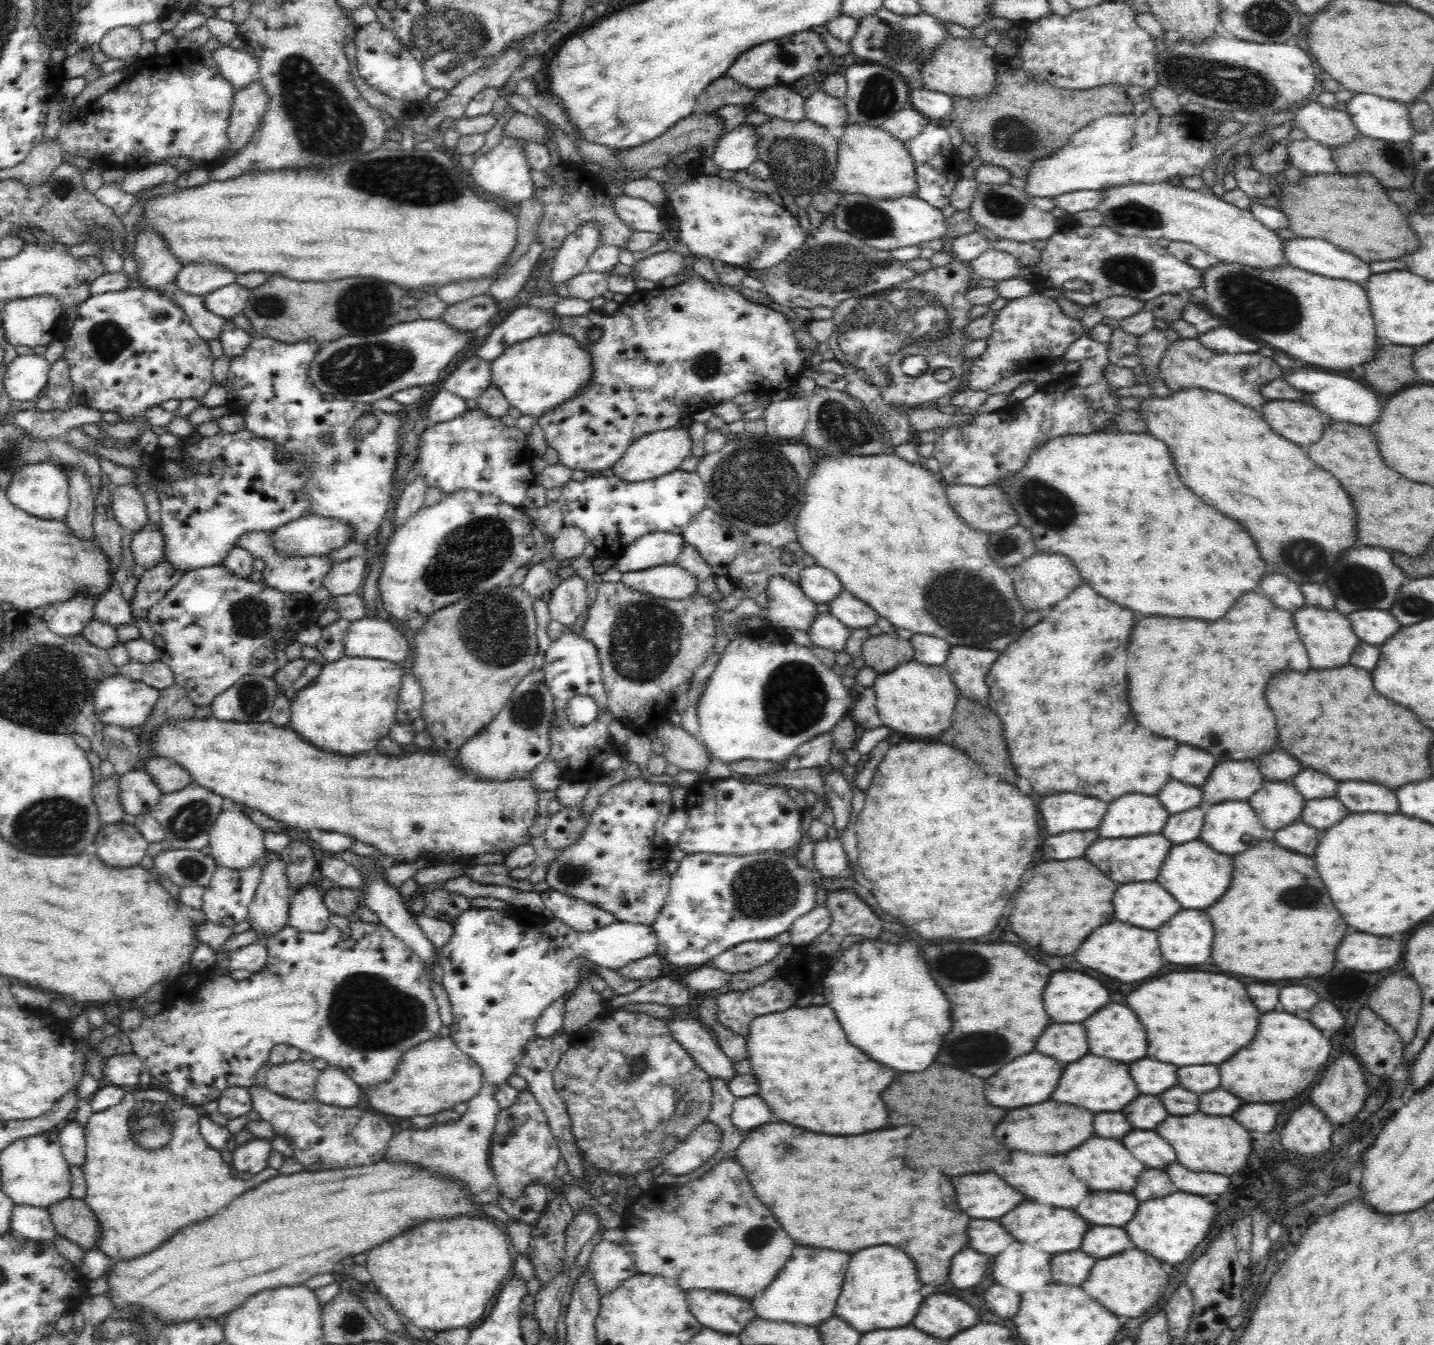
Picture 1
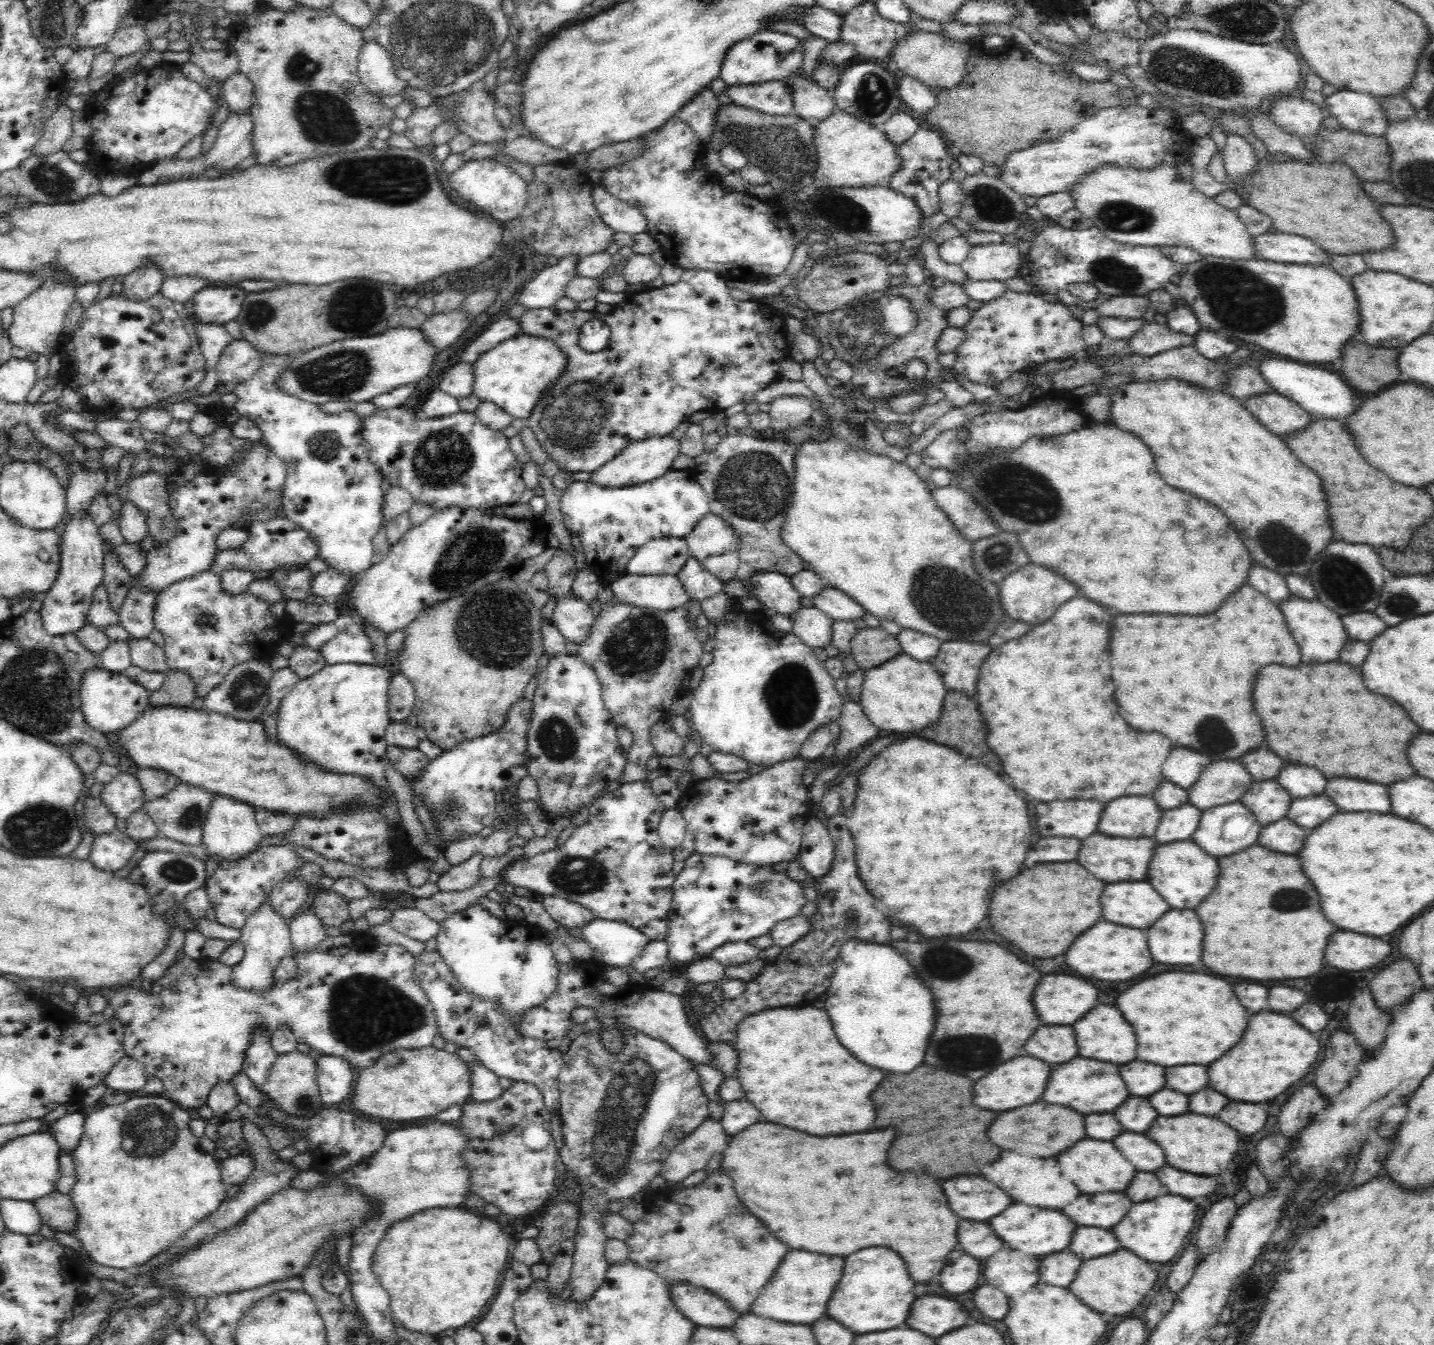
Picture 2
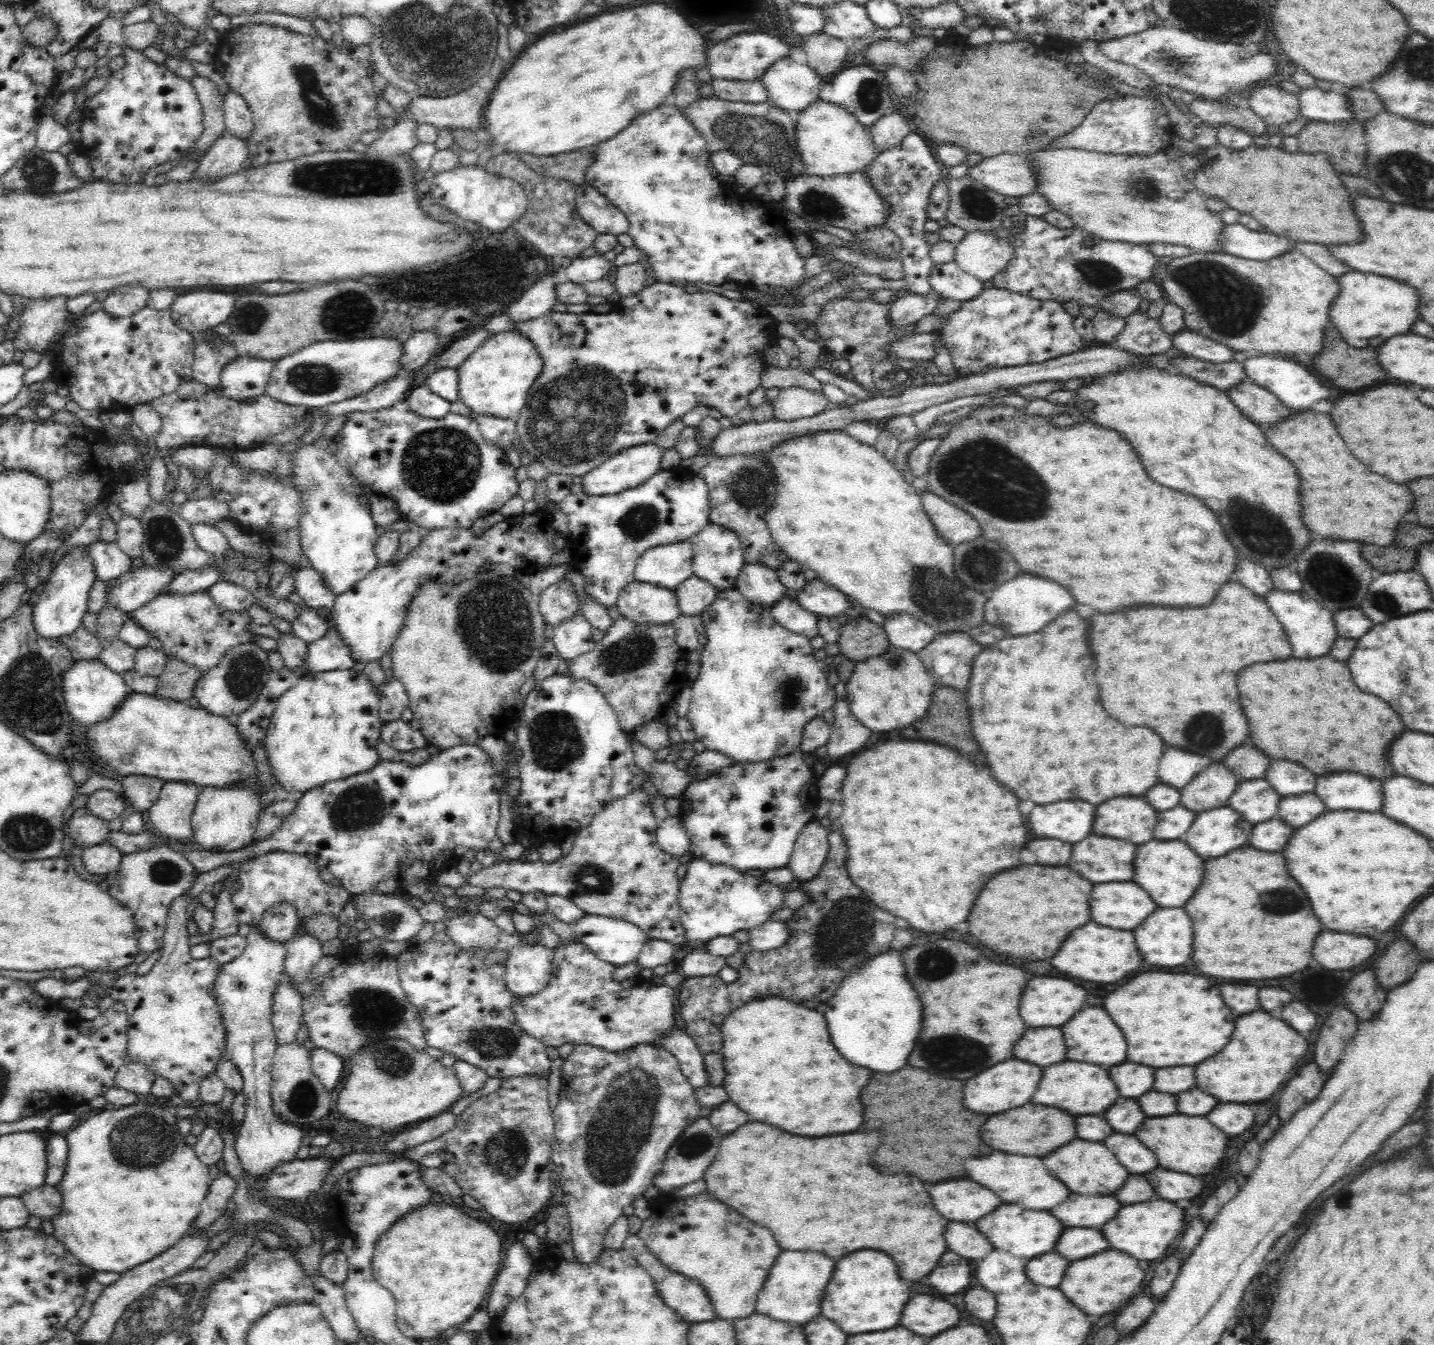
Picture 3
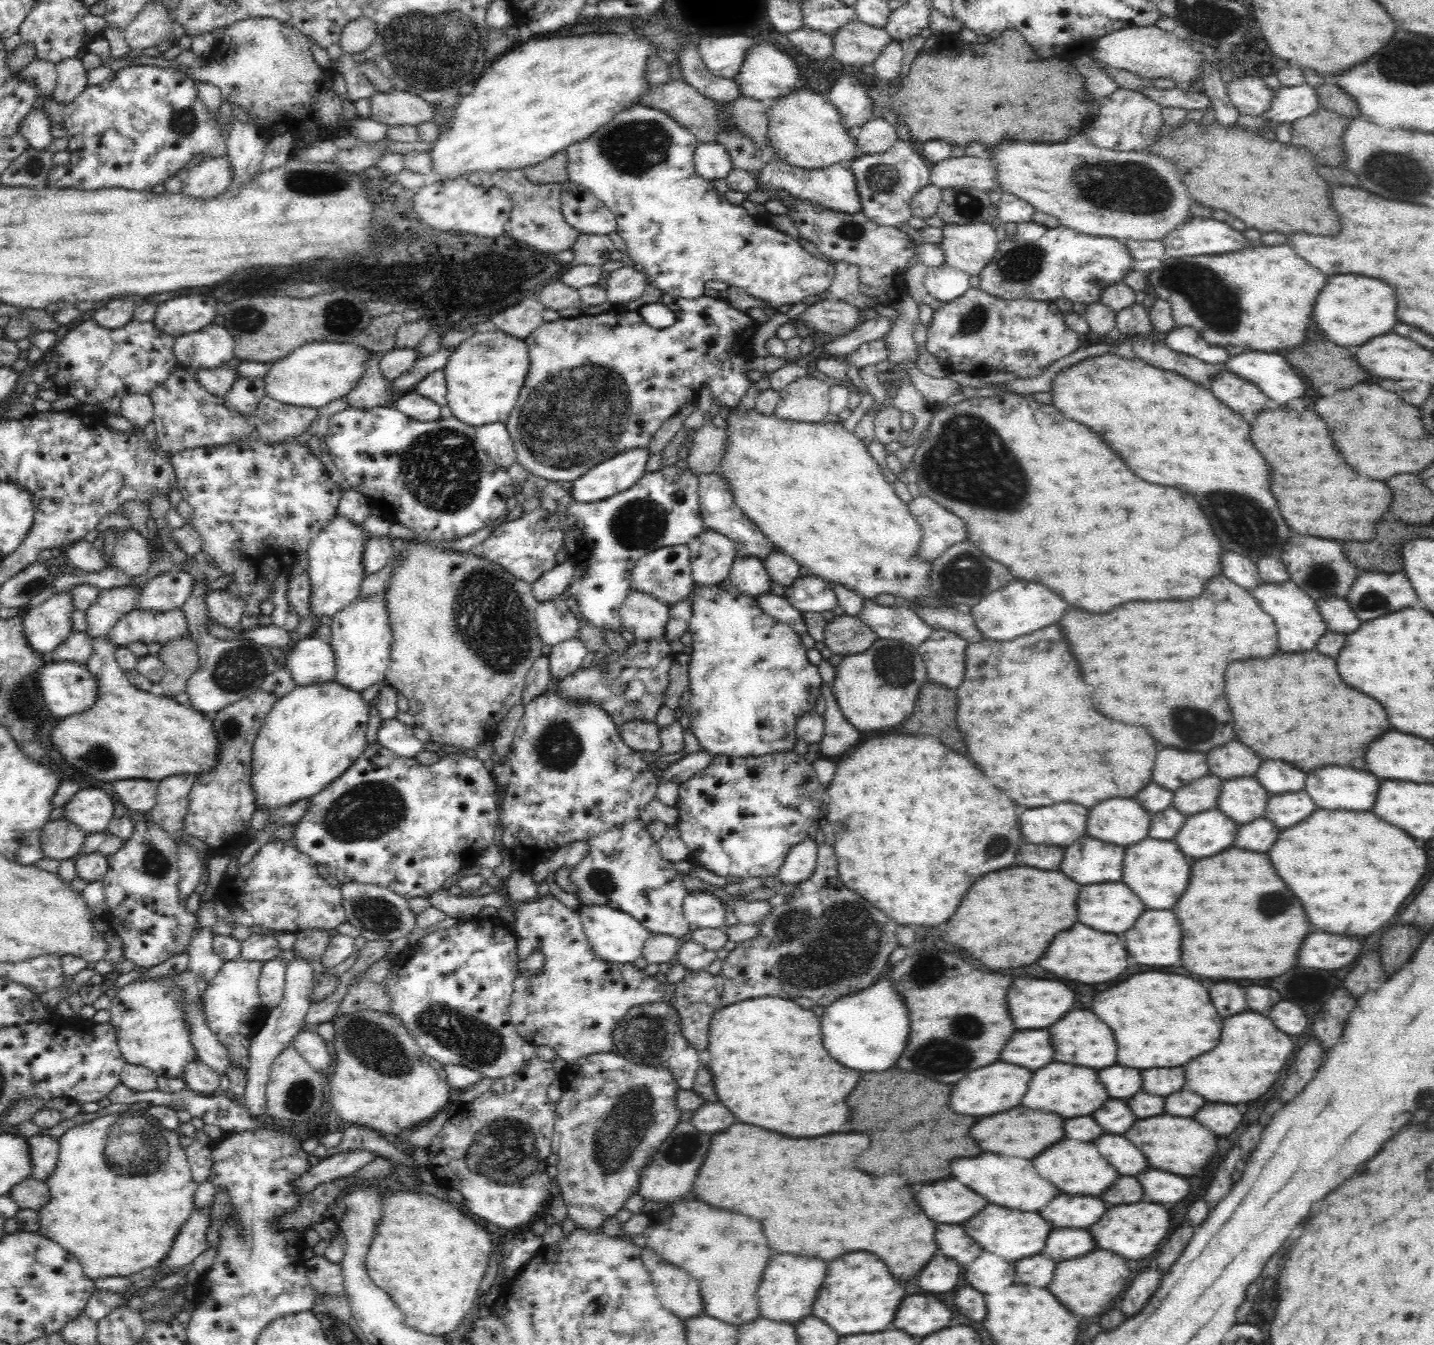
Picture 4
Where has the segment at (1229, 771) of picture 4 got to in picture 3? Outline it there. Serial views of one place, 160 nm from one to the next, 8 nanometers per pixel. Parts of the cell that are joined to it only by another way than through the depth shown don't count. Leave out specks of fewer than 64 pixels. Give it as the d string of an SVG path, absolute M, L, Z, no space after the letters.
M1238 746L1234 752L1228 752L1219 762L1226 766L1238 783L1263 778L1268 768L1268 758L1260 754L1254 746Z

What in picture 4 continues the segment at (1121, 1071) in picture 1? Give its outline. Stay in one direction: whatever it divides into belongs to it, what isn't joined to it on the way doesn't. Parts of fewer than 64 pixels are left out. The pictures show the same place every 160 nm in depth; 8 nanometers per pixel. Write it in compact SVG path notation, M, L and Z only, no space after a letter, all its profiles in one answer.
M1050 1062L1048 1066L1032 1074L1028 1082L1028 1092L1022 1098L1022 1106L1030 1110L1048 1110L1060 1114L1062 1118L1076 1118L1076 1116L1090 1116L1104 1104L1104 1100L1108 1100L1108 1094L1104 1086L1098 1082L1096 1070Z

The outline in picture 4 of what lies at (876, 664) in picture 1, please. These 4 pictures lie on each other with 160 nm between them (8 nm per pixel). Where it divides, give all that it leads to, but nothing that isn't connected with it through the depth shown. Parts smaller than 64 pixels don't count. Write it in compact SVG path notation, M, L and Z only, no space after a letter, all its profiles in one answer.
M844 614L826 623L822 641L833 654L846 657L868 650L876 639L876 633L866 623L856 616Z

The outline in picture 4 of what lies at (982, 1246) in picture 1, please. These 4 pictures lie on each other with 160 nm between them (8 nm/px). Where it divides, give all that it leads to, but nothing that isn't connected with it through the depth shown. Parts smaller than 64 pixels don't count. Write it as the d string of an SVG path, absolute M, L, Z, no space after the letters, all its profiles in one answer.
M956 1224L936 1226L934 1238L942 1254L956 1260L958 1264L970 1264L980 1254L980 1246L970 1236L964 1234L962 1226Z

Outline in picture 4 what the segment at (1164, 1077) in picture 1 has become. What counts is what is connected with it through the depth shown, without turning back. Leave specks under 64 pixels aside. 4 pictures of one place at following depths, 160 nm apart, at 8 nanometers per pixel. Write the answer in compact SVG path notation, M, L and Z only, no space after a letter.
M1108 1066L1098 1072L1098 1078L1100 1078L1100 1082L1104 1082L1108 1096L1118 1098L1118 1100L1134 1096L1142 1086L1140 1070L1134 1070L1134 1068Z

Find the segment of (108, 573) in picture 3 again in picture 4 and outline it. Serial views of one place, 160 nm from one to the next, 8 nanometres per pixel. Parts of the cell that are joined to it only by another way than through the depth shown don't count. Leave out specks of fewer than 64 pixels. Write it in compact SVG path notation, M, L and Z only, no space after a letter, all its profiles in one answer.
M79 539L63 547L62 555L66 557L67 562L84 573L98 572L102 568L112 565L112 558L109 558L106 563L102 554L94 548L93 544L84 539Z

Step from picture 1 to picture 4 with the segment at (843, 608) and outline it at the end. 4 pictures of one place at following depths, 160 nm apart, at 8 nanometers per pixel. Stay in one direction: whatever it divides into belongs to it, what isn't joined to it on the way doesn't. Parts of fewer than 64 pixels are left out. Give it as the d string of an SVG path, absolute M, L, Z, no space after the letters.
M814 574L800 575L784 588L783 597L800 612L824 612L837 606L836 595L827 580Z

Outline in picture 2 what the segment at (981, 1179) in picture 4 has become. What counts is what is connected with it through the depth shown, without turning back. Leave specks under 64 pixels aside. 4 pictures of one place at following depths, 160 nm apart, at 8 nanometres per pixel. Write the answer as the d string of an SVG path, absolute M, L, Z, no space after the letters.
M1002 1152L1000 1158L988 1166L982 1168L982 1176L1000 1186L1014 1202L1024 1202L1028 1206L1040 1206L1040 1208L1050 1208L1050 1210L1060 1210L1074 1202L1080 1192L1078 1188L1062 1178L1060 1166L1054 1158L1028 1158L1020 1156L1016 1152Z

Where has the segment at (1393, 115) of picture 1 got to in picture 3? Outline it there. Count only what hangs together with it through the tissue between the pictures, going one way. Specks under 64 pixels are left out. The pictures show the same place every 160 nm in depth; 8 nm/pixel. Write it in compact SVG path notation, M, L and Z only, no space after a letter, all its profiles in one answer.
M1317 86L1299 88L1296 93L1300 116L1310 121L1344 122L1352 119L1350 103L1338 88L1324 91Z

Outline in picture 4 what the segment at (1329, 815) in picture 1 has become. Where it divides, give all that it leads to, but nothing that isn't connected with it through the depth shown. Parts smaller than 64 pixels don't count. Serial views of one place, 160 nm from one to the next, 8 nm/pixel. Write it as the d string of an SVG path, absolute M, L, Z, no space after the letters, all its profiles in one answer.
M1306 791L1274 794L1268 797L1264 818L1270 820L1275 827L1288 828L1308 818L1317 806Z

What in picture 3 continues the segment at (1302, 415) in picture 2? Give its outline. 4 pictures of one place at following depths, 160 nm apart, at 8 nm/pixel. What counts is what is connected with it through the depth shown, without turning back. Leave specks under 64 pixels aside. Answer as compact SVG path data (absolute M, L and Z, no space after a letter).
M1248 379L1242 380L1240 384L1232 386L1226 392L1234 406L1252 423L1258 425L1262 431L1295 412L1295 410L1284 407L1282 402L1268 389Z

